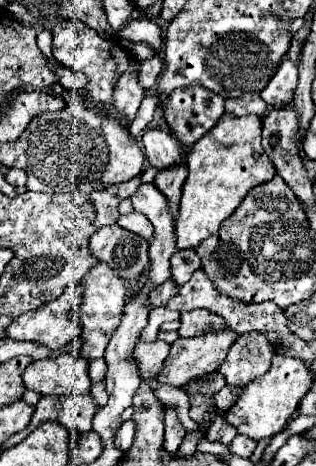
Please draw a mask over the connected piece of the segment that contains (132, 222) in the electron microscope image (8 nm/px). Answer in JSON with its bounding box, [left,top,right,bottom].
[117,213,153,239]

